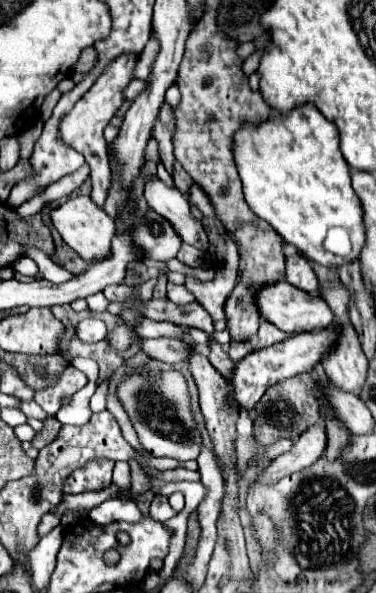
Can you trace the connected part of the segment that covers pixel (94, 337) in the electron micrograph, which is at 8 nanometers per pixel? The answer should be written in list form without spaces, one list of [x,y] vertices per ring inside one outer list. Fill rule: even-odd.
[[[85,318],[83,322],[79,322],[77,326],[77,338],[81,342],[99,342],[99,340],[105,340],[107,336],[107,324],[99,318]]]

